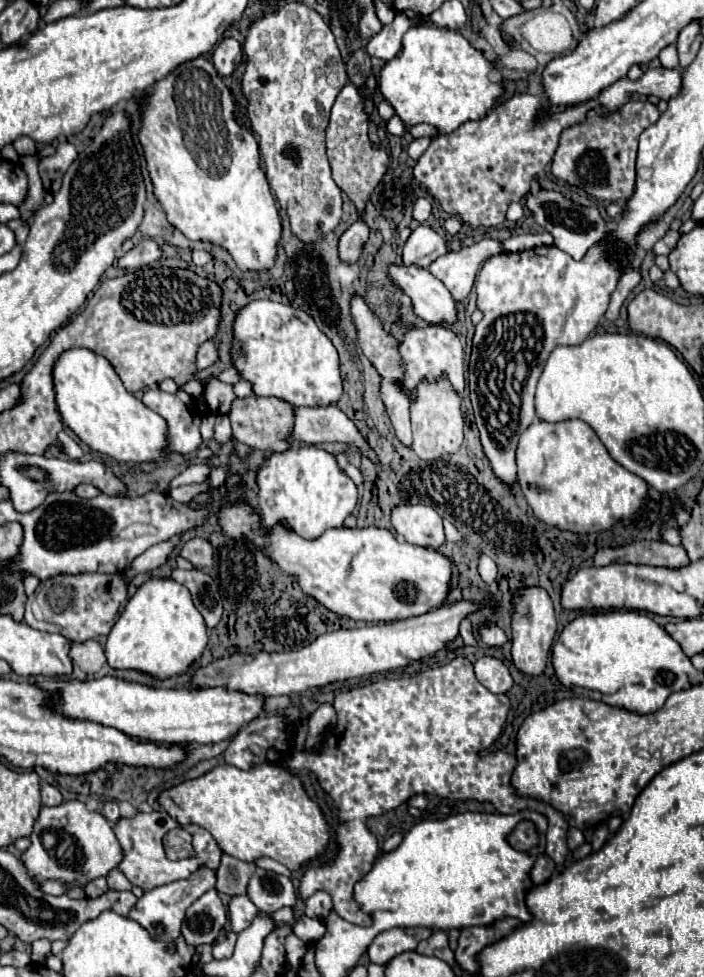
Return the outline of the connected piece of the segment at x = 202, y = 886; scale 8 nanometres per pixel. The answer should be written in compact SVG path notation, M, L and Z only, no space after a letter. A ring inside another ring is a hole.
M200 868L196 874L192 874L186 880L178 880L160 888L154 888L150 892L144 892L144 896L138 900L138 904L132 908L132 920L136 920L142 928L148 930L148 934L154 940L160 940L168 946L170 952L176 952L174 942L180 938L180 926L184 922L184 912L186 908L198 900L206 890L214 888L216 884L216 874L210 868Z

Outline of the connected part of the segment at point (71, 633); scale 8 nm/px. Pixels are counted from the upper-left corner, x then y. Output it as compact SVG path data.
M58 574L40 582L38 590L28 602L24 622L36 630L58 632L72 642L86 642L96 636L106 636L116 622L120 604L128 600L124 576L118 574Z

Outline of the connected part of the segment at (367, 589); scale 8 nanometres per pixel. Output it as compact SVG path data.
M226 504L218 522L226 536L246 536L264 548L276 564L296 576L300 588L324 604L330 612L360 622L392 622L422 616L440 608L450 596L452 562L422 546L398 542L384 528L332 528L316 540L304 540L286 526L278 524L272 532L262 534L260 516L246 504Z

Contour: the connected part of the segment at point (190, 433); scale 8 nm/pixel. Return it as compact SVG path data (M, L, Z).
M152 388L144 392L142 402L156 414L160 414L168 424L166 452L178 452L186 456L202 446L200 416L190 394L186 394L184 390L178 390L176 394L166 394L158 388Z

